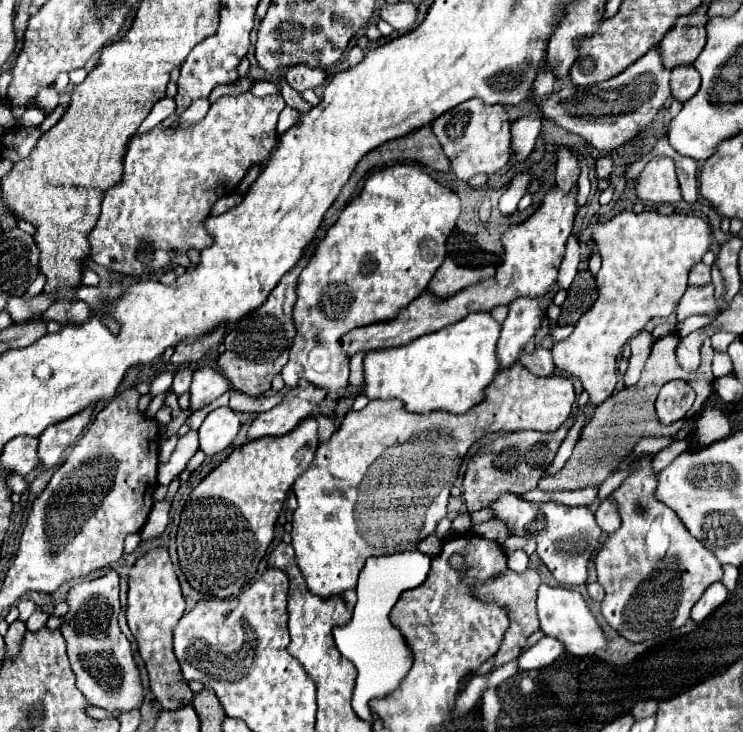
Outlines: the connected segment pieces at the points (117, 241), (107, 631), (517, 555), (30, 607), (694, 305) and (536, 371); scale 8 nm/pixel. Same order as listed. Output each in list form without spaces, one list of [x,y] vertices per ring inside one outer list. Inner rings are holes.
[[[251,93],[223,95],[223,97],[219,97],[219,99],[209,107],[207,115],[205,115],[199,123],[195,123],[195,125],[191,125],[191,127],[185,127],[185,129],[183,129],[183,127],[177,127],[177,129],[167,127],[167,129],[163,129],[161,125],[157,125],[157,127],[153,127],[149,133],[145,133],[145,135],[133,137],[133,139],[129,141],[127,151],[125,151],[125,157],[123,157],[123,177],[121,177],[121,181],[119,181],[117,185],[113,185],[111,189],[107,189],[107,193],[105,193],[105,197],[103,197],[101,217],[99,217],[95,229],[93,229],[93,231],[89,233],[89,237],[87,237],[87,239],[89,239],[89,245],[91,245],[89,257],[91,257],[93,261],[97,261],[97,265],[109,267],[109,269],[113,269],[113,271],[117,271],[117,273],[143,275],[143,273],[149,273],[149,271],[161,271],[161,269],[169,267],[169,265],[171,265],[171,261],[169,261],[169,251],[171,251],[171,249],[177,249],[177,251],[185,253],[187,249],[199,249],[199,251],[201,251],[201,247],[209,247],[209,233],[201,227],[201,219],[205,219],[205,215],[209,215],[213,203],[215,203],[219,197],[233,193],[231,189],[235,189],[235,187],[239,185],[239,181],[245,177],[245,173],[247,173],[247,169],[249,169],[251,165],[263,163],[263,161],[277,149],[277,143],[279,143],[277,117],[279,117],[279,113],[283,111],[283,107],[285,107],[285,101],[283,101],[281,93],[267,95],[267,97],[261,97],[261,99],[259,99],[259,97],[253,97]]]
[[[107,571],[103,577],[75,585],[65,603],[69,611],[63,615],[59,627],[65,643],[69,665],[77,677],[79,691],[95,707],[107,711],[131,711],[143,701],[143,687],[139,669],[133,661],[131,643],[119,629],[119,575]]]
[[[515,551],[511,555],[507,555],[507,563],[511,571],[525,571],[527,563],[529,563],[529,555],[525,551]]]
[[[23,599],[23,601],[17,603],[17,609],[19,609],[19,621],[27,621],[31,617],[31,613],[35,613],[37,605],[29,599]]]
[[[709,283],[705,287],[689,287],[677,305],[677,321],[685,321],[691,315],[715,317],[719,305],[715,299],[715,287]]]
[[[537,347],[537,349],[531,351],[531,353],[521,351],[521,353],[519,353],[519,363],[521,363],[527,371],[533,371],[533,375],[539,375],[539,377],[551,375],[551,373],[555,371],[551,351],[545,349],[545,347]]]

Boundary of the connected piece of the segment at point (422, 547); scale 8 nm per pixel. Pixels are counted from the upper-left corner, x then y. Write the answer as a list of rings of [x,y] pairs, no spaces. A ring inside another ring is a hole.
[[[429,535],[429,537],[425,537],[425,539],[417,545],[417,551],[425,553],[425,555],[429,555],[429,557],[435,557],[437,553],[441,553],[441,547],[443,547],[443,541],[437,539],[435,535]]]

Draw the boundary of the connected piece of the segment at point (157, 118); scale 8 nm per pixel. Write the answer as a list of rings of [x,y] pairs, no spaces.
[[[169,97],[159,99],[159,101],[153,105],[151,113],[147,115],[147,123],[161,123],[161,121],[165,121],[167,117],[173,115],[173,109],[175,109],[175,101],[173,101],[173,99],[169,99]]]

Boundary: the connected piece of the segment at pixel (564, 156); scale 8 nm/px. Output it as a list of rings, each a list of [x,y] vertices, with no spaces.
[[[557,147],[557,159],[559,159],[557,185],[561,185],[563,191],[569,191],[573,187],[573,183],[577,183],[577,177],[579,177],[577,159],[565,147]]]

